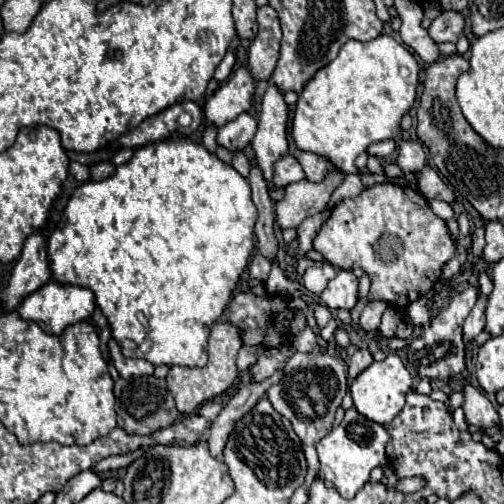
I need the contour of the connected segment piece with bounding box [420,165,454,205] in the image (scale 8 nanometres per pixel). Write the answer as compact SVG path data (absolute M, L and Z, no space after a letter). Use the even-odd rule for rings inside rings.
M428 165L420 169L420 193L426 199L442 199L450 205L454 203L454 193L446 187L446 183L438 177L438 173Z

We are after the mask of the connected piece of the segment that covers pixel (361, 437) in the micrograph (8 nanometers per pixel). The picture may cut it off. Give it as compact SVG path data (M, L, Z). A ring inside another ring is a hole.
M354 407L348 409L342 423L334 427L326 437L322 437L316 445L320 457L318 477L328 487L334 487L344 499L352 499L356 491L368 481L370 471L374 467L384 467L388 463L388 457L384 453L384 445L388 443L388 439L390 435L382 425L362 417L360 413L356 413Z

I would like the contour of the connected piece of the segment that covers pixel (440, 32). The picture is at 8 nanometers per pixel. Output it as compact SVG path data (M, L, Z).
M442 11L432 21L432 25L428 27L428 35L436 43L446 43L446 41L456 43L460 33L462 33L462 29L464 29L464 19L462 19L460 13L456 13L456 11Z

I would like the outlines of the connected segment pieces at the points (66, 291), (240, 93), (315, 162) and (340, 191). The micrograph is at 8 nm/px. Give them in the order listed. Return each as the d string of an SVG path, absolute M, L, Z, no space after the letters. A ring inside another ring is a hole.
M46 283L44 287L40 287L38 291L34 291L32 295L28 295L22 305L18 307L18 313L24 321L34 321L38 325L42 325L44 333L50 335L58 335L64 333L66 327L76 325L78 321L88 321L92 317L96 309L96 301L90 289L84 287L74 287L74 285L60 285L60 283Z
M240 67L220 89L204 103L206 125L222 127L234 121L242 111L248 111L254 95L254 81L246 67Z
M300 153L298 161L300 161L300 165L302 165L304 173L306 173L306 179L314 181L314 183L322 181L324 175L328 173L328 169L332 167L330 161L326 161L320 155L314 155L314 153Z
M349 174L333 193L333 205L335 206L344 198L355 197L364 190L360 178L356 174Z

